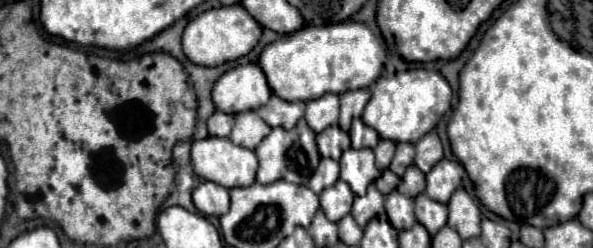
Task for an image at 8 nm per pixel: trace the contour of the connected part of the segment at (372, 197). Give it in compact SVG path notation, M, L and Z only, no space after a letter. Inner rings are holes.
M374 184L368 186L368 192L364 196L354 198L354 206L352 206L352 216L358 222L358 226L366 226L366 222L374 216L384 214L384 196L378 192L378 188Z

